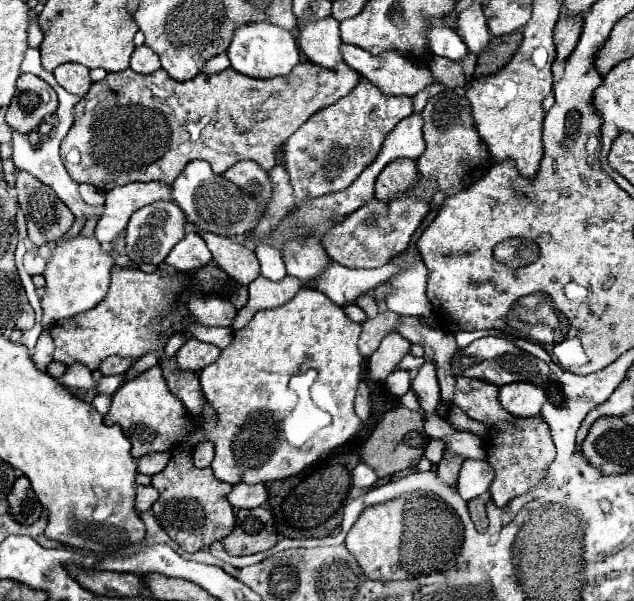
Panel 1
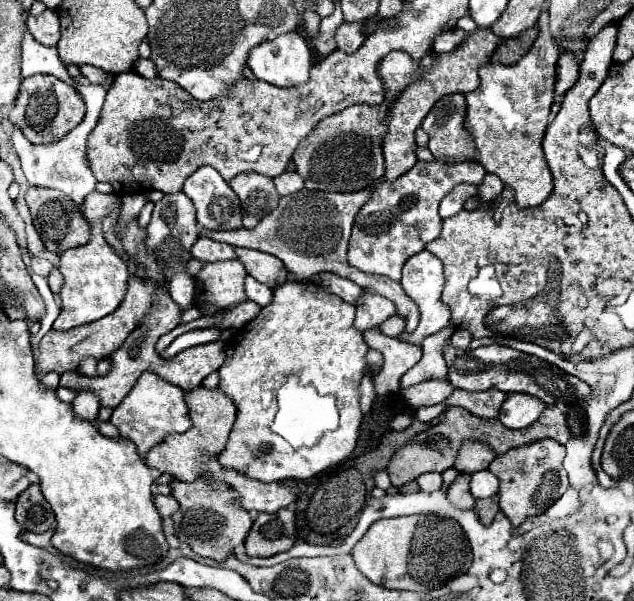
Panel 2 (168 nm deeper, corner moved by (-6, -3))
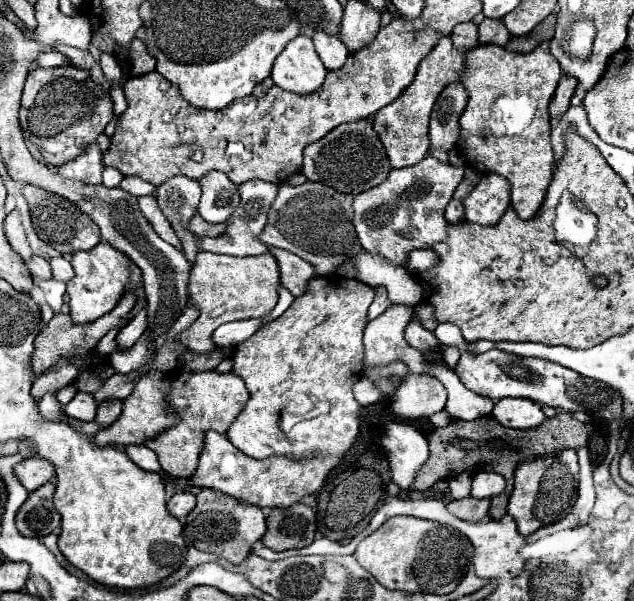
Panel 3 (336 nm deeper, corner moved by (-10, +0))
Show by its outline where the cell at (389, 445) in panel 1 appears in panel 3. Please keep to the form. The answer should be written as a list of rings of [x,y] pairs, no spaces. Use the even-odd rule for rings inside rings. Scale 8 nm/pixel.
[[[558,412],[554,418],[546,418],[542,426],[530,428],[530,430],[512,430],[506,426],[500,426],[494,416],[484,416],[474,422],[466,420],[450,420],[448,426],[436,428],[428,436],[430,444],[430,456],[426,464],[418,470],[418,476],[414,478],[414,484],[410,490],[428,490],[434,482],[446,480],[456,472],[464,472],[470,468],[494,468],[498,474],[504,476],[506,488],[502,492],[502,512],[498,512],[500,500],[492,500],[496,506],[492,506],[490,516],[494,520],[500,520],[506,514],[508,498],[512,492],[512,482],[514,482],[514,466],[518,462],[524,462],[528,458],[544,456],[544,454],[554,454],[564,448],[580,448],[588,444],[588,428],[580,420],[576,420],[572,414]]]

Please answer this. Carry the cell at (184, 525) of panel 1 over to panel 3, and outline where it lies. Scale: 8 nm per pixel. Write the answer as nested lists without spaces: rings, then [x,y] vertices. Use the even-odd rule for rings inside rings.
[[[202,488],[200,494],[196,494],[196,500],[196,506],[190,510],[184,522],[188,542],[202,552],[212,552],[232,564],[240,564],[250,554],[252,544],[260,540],[266,532],[264,512],[258,506],[236,502],[230,496],[206,488]]]

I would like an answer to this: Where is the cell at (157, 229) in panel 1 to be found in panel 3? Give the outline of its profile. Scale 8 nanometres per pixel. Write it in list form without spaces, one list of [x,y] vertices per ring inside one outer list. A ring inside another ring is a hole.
[[[174,176],[174,178],[166,180],[162,186],[158,186],[156,200],[158,200],[162,214],[170,222],[172,230],[180,238],[182,254],[190,262],[194,262],[196,254],[200,250],[198,248],[200,238],[192,236],[192,232],[186,228],[186,224],[190,224],[190,220],[194,218],[198,202],[200,202],[198,180],[192,180],[186,176]]]

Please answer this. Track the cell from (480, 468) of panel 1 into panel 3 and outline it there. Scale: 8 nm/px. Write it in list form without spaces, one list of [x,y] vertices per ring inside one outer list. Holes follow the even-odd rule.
[[[478,472],[474,476],[474,482],[472,482],[472,496],[474,498],[492,498],[496,494],[500,494],[504,490],[506,482],[500,474],[496,472]]]

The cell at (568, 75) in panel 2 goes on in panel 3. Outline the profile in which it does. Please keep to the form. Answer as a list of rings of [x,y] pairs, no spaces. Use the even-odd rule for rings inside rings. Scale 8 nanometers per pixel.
[[[562,76],[558,82],[558,88],[554,92],[554,98],[550,102],[550,116],[558,116],[568,110],[568,104],[570,104],[574,90],[576,90],[574,80],[570,80],[570,76]]]

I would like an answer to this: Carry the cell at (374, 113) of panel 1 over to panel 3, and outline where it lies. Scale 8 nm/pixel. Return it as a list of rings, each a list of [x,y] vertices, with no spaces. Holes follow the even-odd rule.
[[[354,120],[340,124],[332,132],[328,132],[322,140],[308,144],[304,148],[304,164],[302,174],[312,182],[324,182],[326,186],[344,192],[344,194],[360,194],[368,188],[374,188],[386,180],[390,172],[390,162],[384,152],[384,146],[368,120]],[[320,160],[324,164],[320,164]]]

